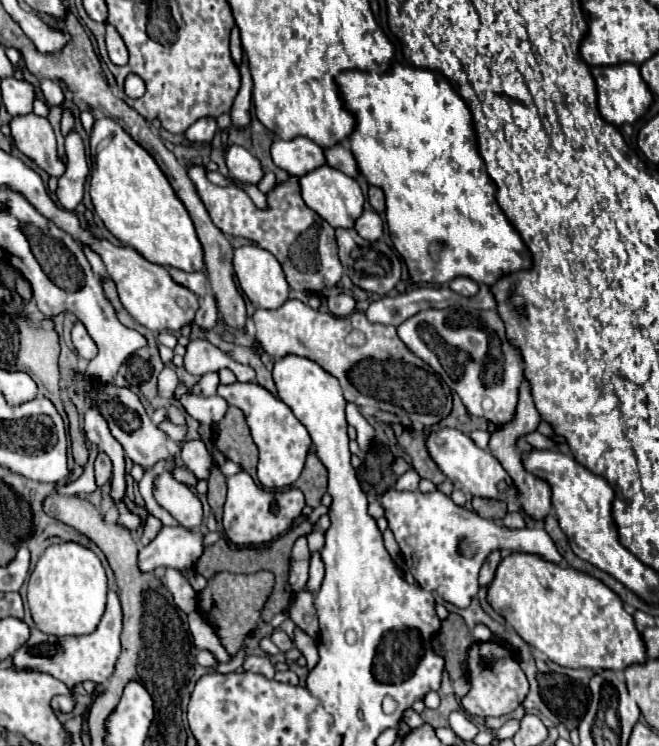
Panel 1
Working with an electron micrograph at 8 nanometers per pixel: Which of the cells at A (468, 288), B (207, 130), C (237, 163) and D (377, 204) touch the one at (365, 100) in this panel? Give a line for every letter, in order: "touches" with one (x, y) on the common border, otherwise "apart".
A: touches (465, 276)
B: apart
C: apart
D: touches (383, 196)

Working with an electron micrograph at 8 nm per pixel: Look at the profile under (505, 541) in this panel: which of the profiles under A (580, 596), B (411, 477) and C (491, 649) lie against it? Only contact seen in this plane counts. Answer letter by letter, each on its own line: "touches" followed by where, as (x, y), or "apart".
A: touches (538, 556)
B: touches (404, 490)
C: apart

